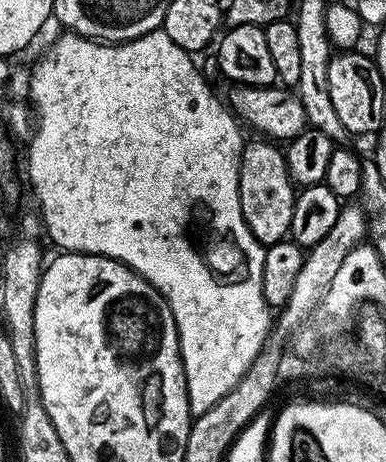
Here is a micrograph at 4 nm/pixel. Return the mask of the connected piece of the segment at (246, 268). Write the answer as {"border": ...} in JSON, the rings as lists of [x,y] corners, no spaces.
{"border":[[[162,27],[132,41],[118,43],[92,41],[89,37],[80,37],[70,31],[62,35],[64,37],[57,38],[48,47],[47,54],[36,63],[35,70],[31,73],[30,104],[37,124],[29,137],[31,146],[27,149],[27,177],[39,200],[38,212],[41,214],[42,228],[51,236],[53,244],[60,245],[60,250],[113,258],[141,274],[163,294],[170,305],[178,331],[179,353],[182,355],[186,375],[190,411],[192,416],[199,416],[216,405],[244,377],[245,371],[266,345],[271,333],[271,308],[265,303],[261,290],[265,247],[253,235],[253,231],[249,231],[241,215],[239,182],[235,179],[235,153],[241,153],[245,144],[245,136],[239,130],[240,122],[224,102],[223,105],[219,102],[210,83],[199,74],[199,69],[195,66],[196,58],[177,47],[177,43],[165,35]]]}

